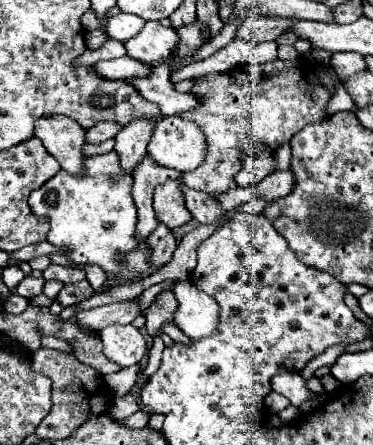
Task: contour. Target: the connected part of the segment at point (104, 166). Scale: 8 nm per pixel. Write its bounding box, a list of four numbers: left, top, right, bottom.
[30,153,150,283]

